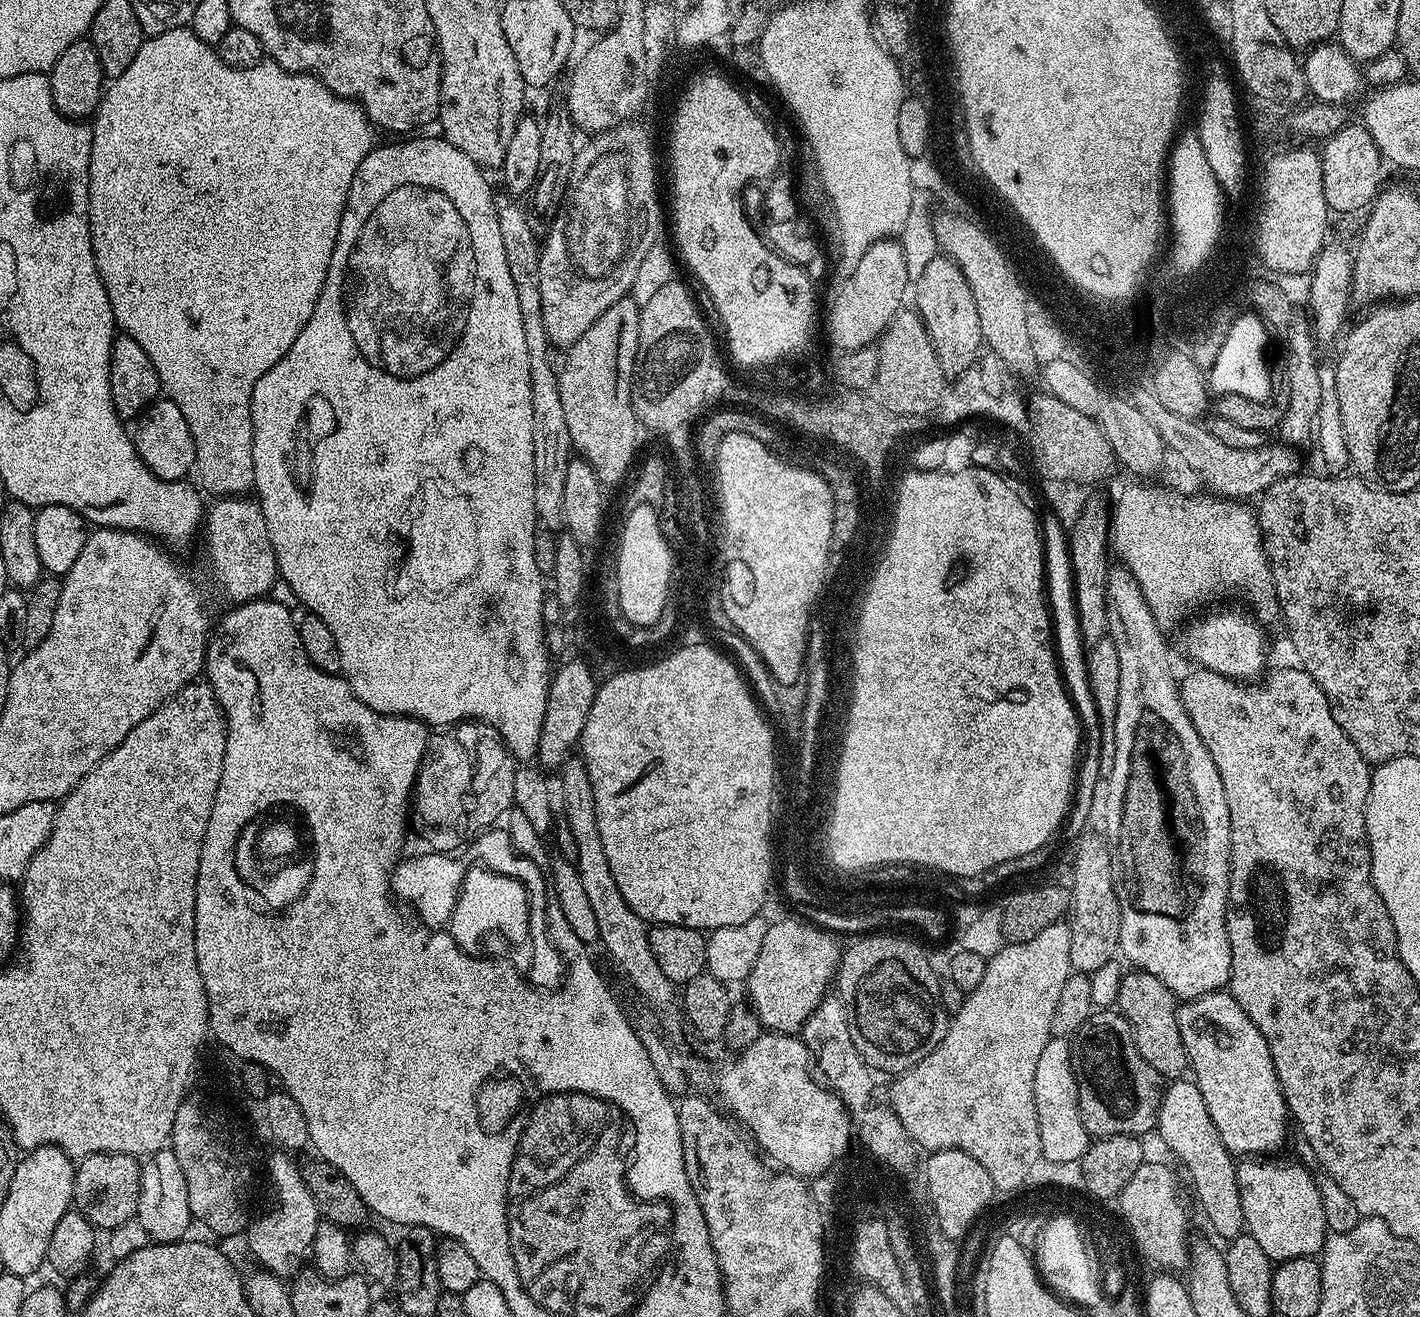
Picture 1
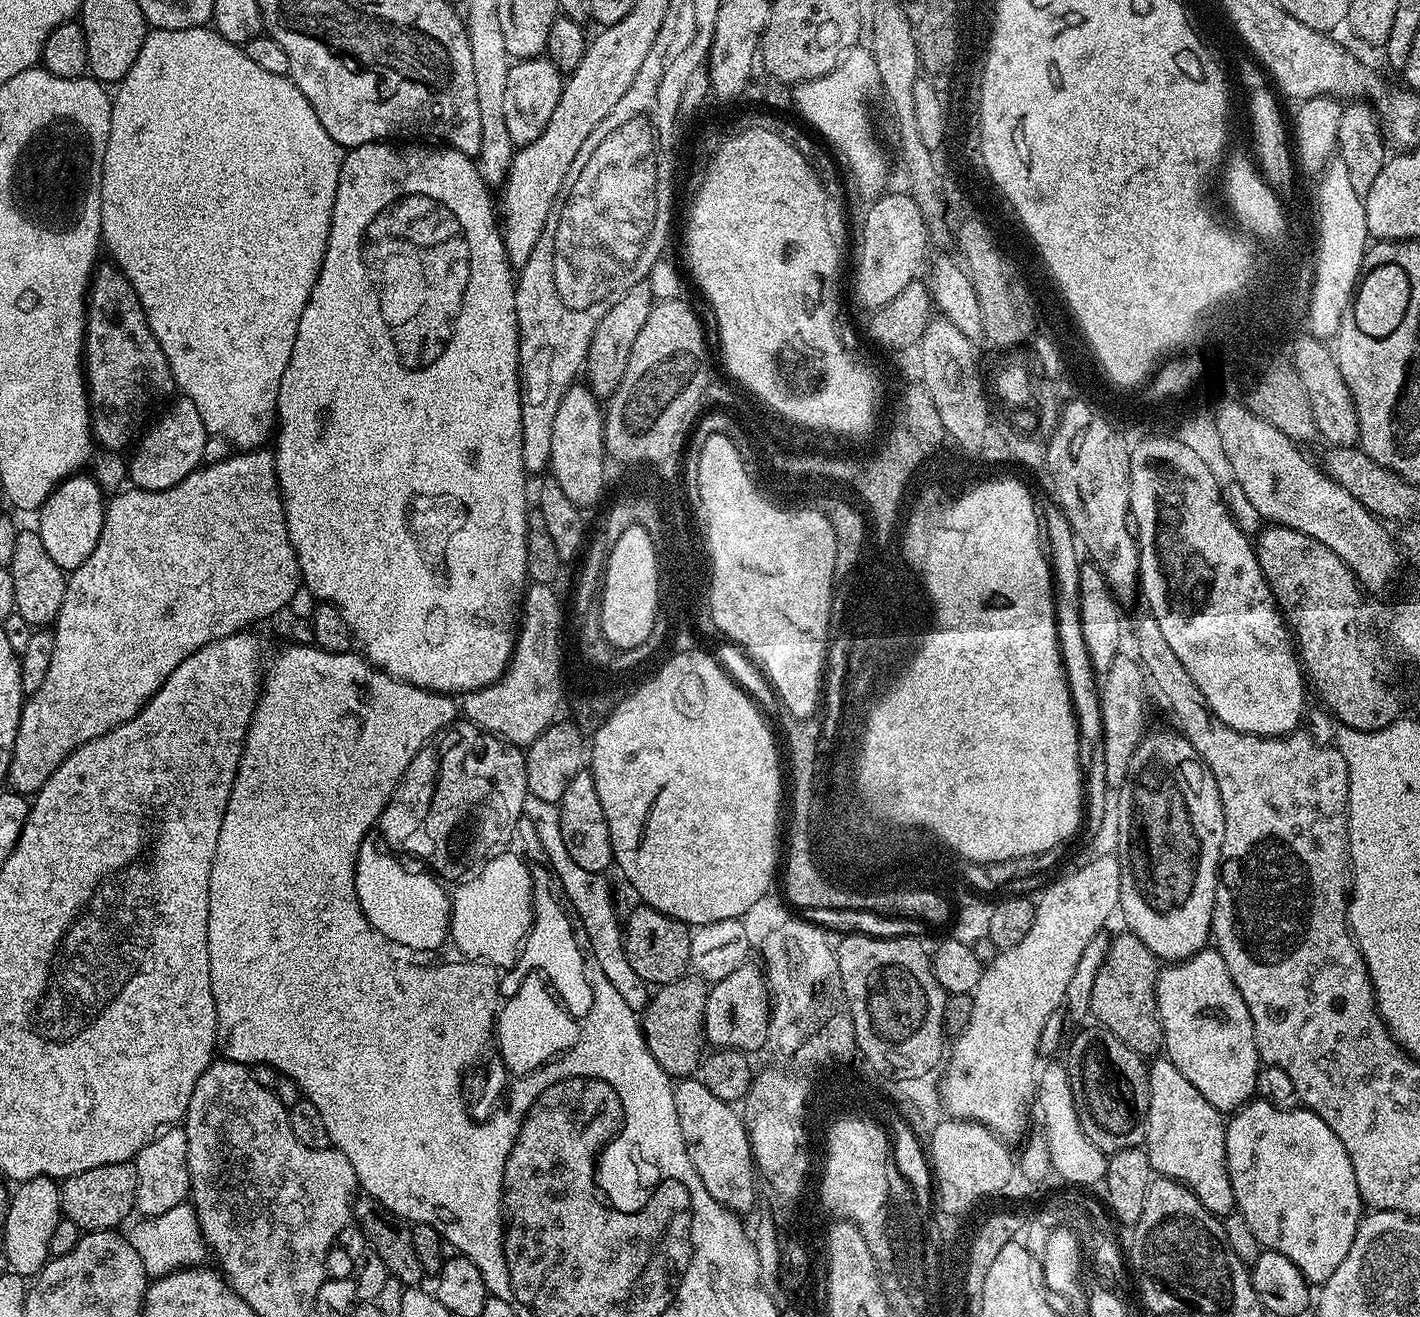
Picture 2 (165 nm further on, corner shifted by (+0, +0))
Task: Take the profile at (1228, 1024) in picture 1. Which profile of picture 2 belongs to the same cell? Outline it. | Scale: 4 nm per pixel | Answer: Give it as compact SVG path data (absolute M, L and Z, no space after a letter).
M1205 946L1193 956L1173 963L1156 977L1156 1005L1160 1015L1160 1025L1164 1031L1164 1047L1166 1059L1187 1078L1221 1114L1232 1114L1244 1107L1257 1095L1256 1075L1262 1069L1262 1061L1258 1054L1254 1026L1250 1018L1250 1010L1246 1010L1246 1002L1242 994L1234 986L1230 978L1230 970L1226 970L1226 962L1222 962L1222 954L1215 947Z

